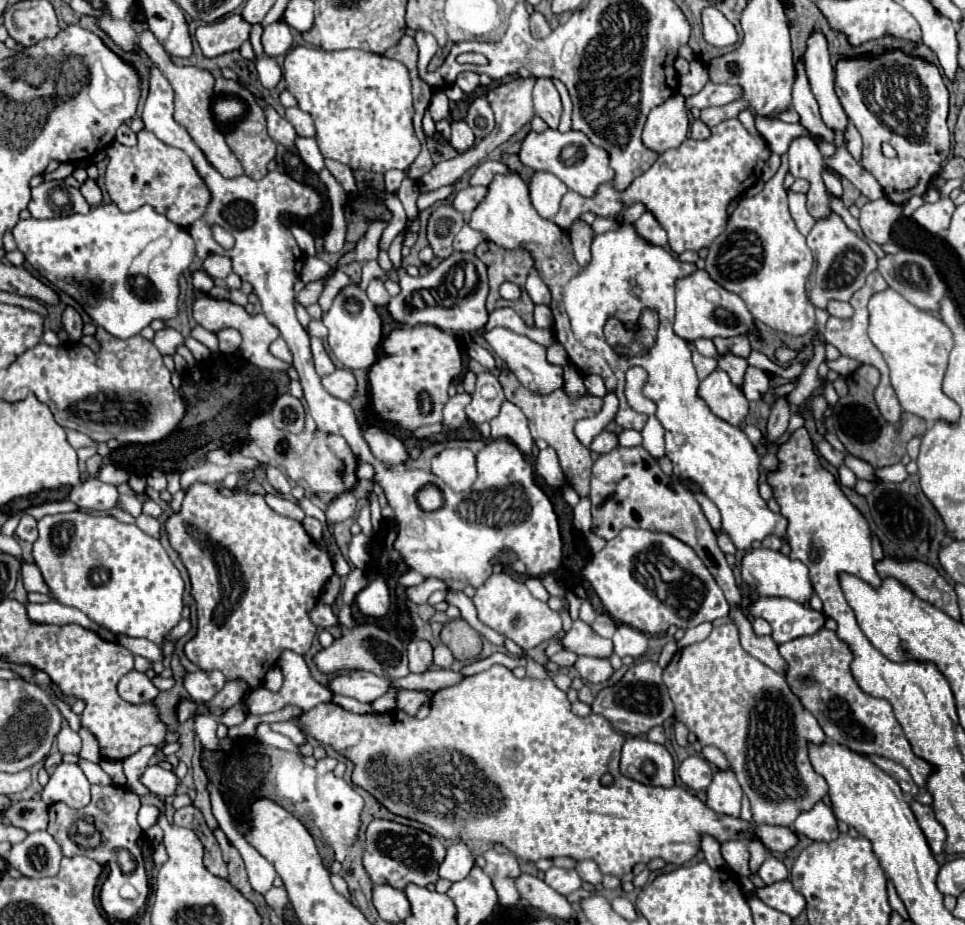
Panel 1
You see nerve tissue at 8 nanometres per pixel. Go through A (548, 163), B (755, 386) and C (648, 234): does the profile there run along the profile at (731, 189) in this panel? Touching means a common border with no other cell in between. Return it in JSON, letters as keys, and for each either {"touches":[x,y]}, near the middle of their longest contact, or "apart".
{"A":{"touches":[586,196]},"B":"apart","C":{"touches":[660,225]}}

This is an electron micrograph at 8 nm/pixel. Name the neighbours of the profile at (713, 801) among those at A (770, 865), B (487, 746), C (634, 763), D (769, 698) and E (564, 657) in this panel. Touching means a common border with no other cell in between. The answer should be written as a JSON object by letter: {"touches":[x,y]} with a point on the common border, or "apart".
{"A":"apart","B":{"touches":[719,813]},"C":"apart","D":{"touches":[738,781]},"E":"apart"}

